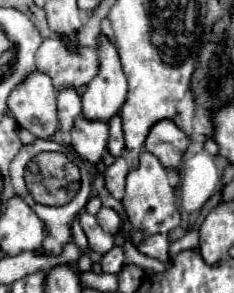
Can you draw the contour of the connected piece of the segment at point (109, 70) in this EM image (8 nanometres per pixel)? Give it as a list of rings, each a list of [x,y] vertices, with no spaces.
[[[98,35],[96,49],[100,69],[86,85],[86,91],[82,95],[82,113],[90,121],[108,121],[120,111],[126,101],[126,77],[116,45],[106,35]]]

